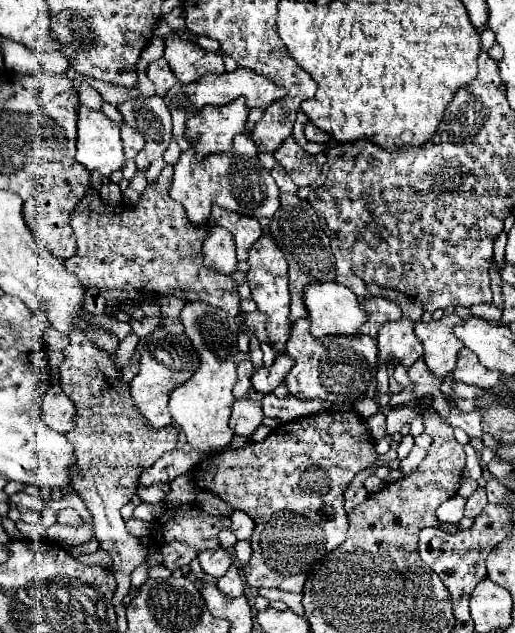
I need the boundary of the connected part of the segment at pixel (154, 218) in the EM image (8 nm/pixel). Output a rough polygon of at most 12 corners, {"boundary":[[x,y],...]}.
{"boundary":[[165,165],[133,205],[87,191],[65,267],[108,300],[173,295],[235,317],[237,281],[169,197]]}

